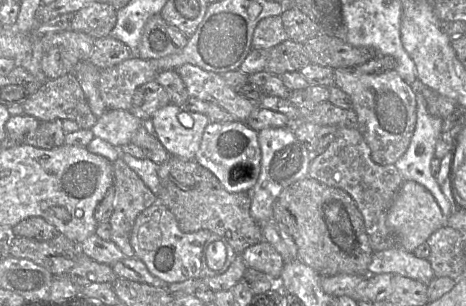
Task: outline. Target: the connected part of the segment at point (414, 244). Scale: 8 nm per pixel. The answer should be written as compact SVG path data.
M407 180L399 188L388 211L387 226L395 237L395 245L414 252L436 230L446 225L446 220L433 195L421 184Z

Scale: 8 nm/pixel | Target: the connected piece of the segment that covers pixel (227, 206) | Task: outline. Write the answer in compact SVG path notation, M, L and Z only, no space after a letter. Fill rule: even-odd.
M170 156L159 165L160 189L157 201L175 216L183 232L210 230L227 240L237 254L263 241L262 228L251 215L251 200L247 193L227 191L217 177L195 159Z

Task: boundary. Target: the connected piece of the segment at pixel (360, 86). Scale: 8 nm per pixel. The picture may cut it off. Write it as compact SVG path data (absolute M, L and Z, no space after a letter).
M338 68L334 73L335 86L352 99L353 110L358 117L357 129L371 150L372 160L379 165L395 164L407 151L416 126L416 95L412 86L395 70L364 74L354 69Z

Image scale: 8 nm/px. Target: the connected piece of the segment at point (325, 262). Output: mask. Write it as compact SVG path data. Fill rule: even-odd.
M308 176L304 179L294 182L281 192L281 194L279 195L273 206L273 219L276 220L280 226L284 226L287 232L294 239L298 249L298 259L301 260L306 265L313 268L321 276L333 276L336 274L372 275L367 274L367 269L368 265L371 262L374 250L371 247L369 237L365 230L364 219L354 199L344 190L327 186Z

